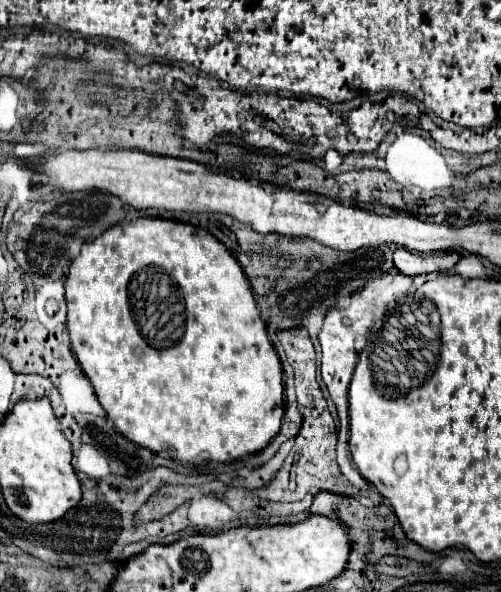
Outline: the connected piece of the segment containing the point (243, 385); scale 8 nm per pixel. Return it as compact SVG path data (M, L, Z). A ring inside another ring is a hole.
M136 218L134 224L118 224L106 230L94 242L86 242L82 246L80 256L70 264L70 272L66 276L66 300L68 300L66 326L68 326L72 350L78 356L78 364L84 370L90 384L94 386L94 392L98 396L98 402L106 410L106 416L114 422L116 430L120 430L120 434L130 442L148 448L164 458L190 462L198 466L208 462L232 462L242 458L244 454L256 454L264 450L278 434L284 416L282 364L266 334L266 326L260 318L260 312L252 296L252 288L248 286L242 266L234 260L234 256L226 250L226 246L218 242L210 232L164 218ZM136 348L142 350L140 358L134 354Z

